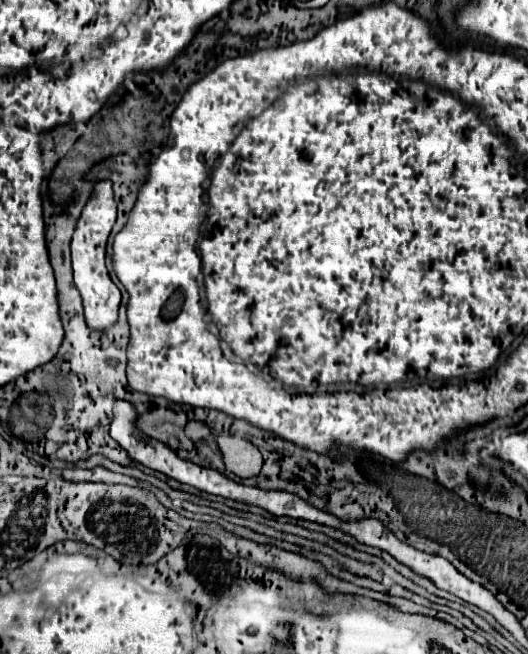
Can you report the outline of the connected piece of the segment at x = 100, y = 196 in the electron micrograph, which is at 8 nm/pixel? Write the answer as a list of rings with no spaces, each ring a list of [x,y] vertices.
[[[99,181],[99,183],[95,183],[91,197],[81,211],[81,217],[77,219],[77,227],[75,227],[75,233],[71,239],[75,285],[83,297],[85,321],[91,329],[101,329],[101,331],[115,325],[119,303],[121,303],[121,293],[119,293],[117,285],[111,281],[107,267],[105,267],[105,247],[107,247],[109,233],[115,225],[115,217],[117,217],[117,203],[113,199],[111,181]]]

